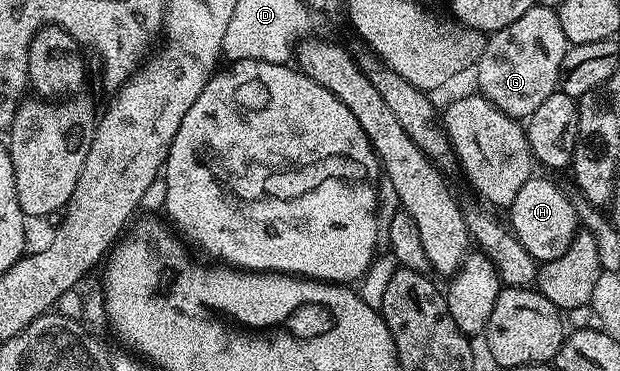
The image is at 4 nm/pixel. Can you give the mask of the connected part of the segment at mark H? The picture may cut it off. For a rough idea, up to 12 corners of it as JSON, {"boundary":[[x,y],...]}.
{"boundary":[[540,175],[507,206],[508,227],[538,263],[579,232],[570,194]]}

